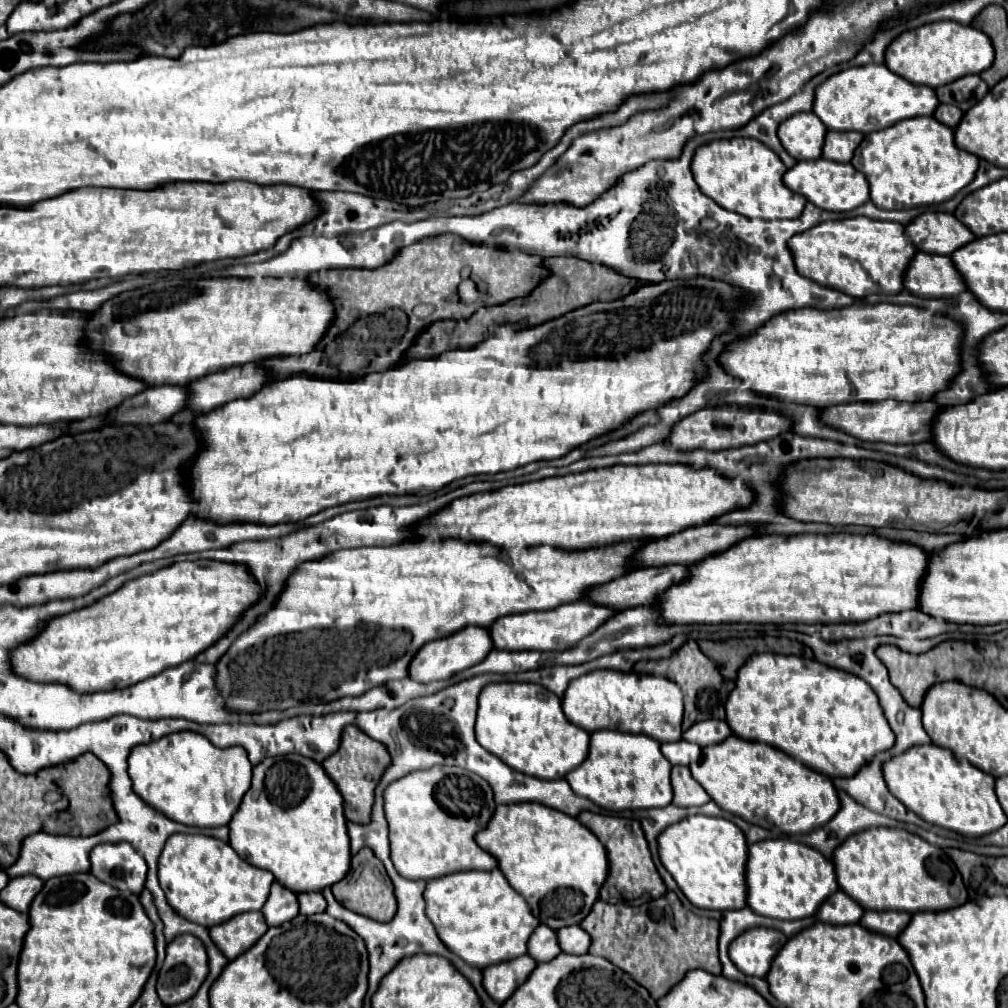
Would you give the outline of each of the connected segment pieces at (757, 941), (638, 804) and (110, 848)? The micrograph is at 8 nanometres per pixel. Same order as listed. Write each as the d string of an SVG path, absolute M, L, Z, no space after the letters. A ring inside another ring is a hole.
M751 928L735 938L729 946L729 956L735 966L751 976L765 976L779 948L787 942L787 936L773 928Z
M615 730L591 732L589 754L585 762L571 770L565 780L577 796L589 798L603 810L639 810L639 808L663 808L671 804L673 792L669 784L671 762L661 754L659 742L649 736L625 734Z
M129 842L99 844L91 852L91 874L113 888L139 894L145 888L147 862Z

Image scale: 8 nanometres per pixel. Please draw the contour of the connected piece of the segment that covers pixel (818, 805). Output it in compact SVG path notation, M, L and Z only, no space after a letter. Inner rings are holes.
M729 736L727 740L705 746L699 762L691 764L691 774L723 810L767 830L803 834L821 828L839 810L839 796L833 780L799 764L779 748Z

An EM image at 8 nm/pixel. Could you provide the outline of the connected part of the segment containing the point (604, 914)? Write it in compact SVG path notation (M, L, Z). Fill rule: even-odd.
M667 892L663 898L639 908L629 904L597 902L591 914L581 922L581 928L593 938L589 948L591 954L605 956L615 966L623 968L629 976L635 976L635 980L643 984L655 1000L665 996L677 982L681 982L689 970L701 968L711 974L721 974L717 948L719 922L689 912L675 892Z

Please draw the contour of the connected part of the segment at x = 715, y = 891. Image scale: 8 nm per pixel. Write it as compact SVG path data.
M687 816L659 836L659 854L681 892L697 908L739 910L747 906L747 840L733 822L711 816Z

